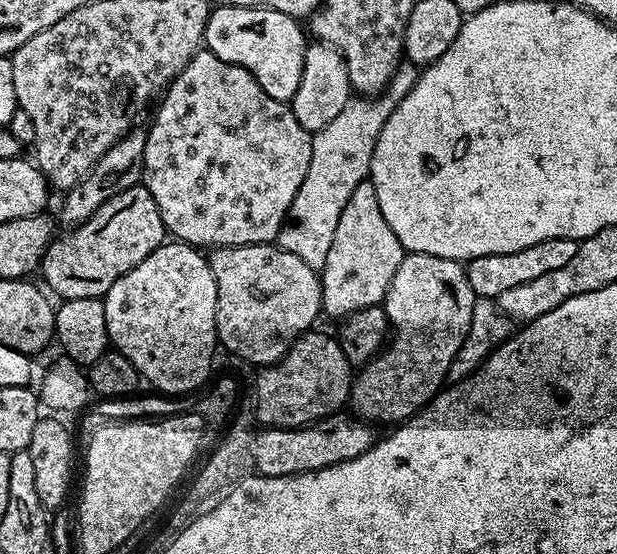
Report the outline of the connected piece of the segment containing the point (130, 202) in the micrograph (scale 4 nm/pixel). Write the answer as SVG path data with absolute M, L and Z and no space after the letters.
M139 183L128 187L128 191L120 191L120 195L112 195L112 199L99 207L84 224L55 236L42 257L40 274L46 280L45 288L51 294L59 293L59 298L67 301L89 297L102 299L116 279L152 255L167 237L156 199L152 199L146 186Z

